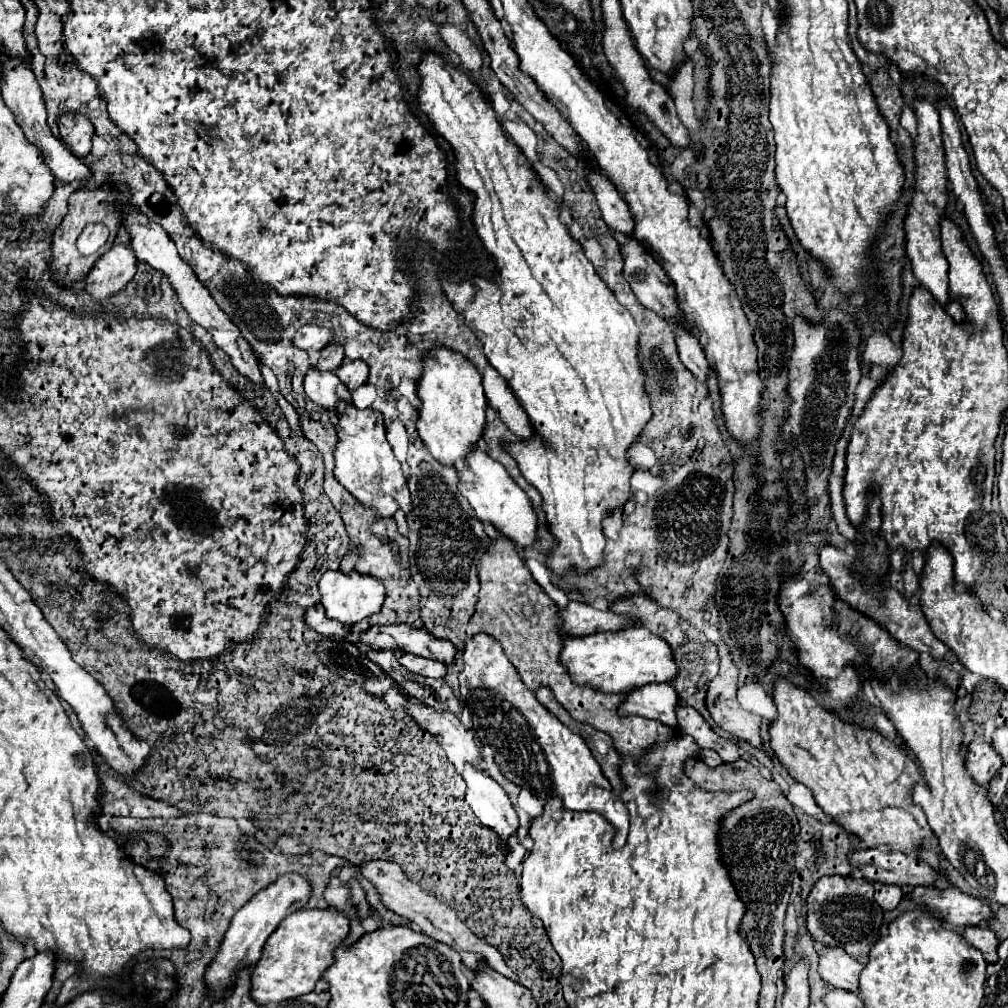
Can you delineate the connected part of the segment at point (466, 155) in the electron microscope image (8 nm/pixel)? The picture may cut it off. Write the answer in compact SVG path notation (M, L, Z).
M437 54L425 56L419 64L419 74L419 108L429 116L435 130L453 146L457 156L457 178L475 194L473 220L477 234L487 252L495 256L499 268L497 282L473 278L455 284L441 278L441 286L453 302L453 308L463 310L465 322L483 342L489 364L507 380L531 418L535 436L509 444L507 452L519 462L525 480L543 496L543 510L551 534L559 540L559 546L549 558L549 566L557 574L563 574L569 566L575 566L579 572L601 566L605 548L601 518L611 508L623 508L627 502L633 470L625 460L625 450L635 442L651 418L649 398L645 396L643 376L637 364L639 328L631 314L615 300L607 284L597 276L581 244L571 238L567 226L559 220L557 204L543 192L531 166L517 160L519 148L505 136L483 92Z

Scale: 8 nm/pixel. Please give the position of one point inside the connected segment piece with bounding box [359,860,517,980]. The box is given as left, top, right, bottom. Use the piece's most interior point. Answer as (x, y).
(440, 922)

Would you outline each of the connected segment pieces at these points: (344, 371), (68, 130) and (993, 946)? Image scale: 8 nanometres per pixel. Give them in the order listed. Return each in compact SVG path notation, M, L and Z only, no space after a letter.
M345 360L337 370L335 374L341 378L341 382L345 382L351 392L357 390L361 384L367 382L367 376L369 376L369 366L361 360Z
M65 112L59 118L59 130L61 130L61 140L75 156L85 158L91 152L91 138L95 128L87 116L81 116L79 112L75 114Z
M967 926L961 932L963 940L981 950L987 962L997 962L997 936L985 926Z

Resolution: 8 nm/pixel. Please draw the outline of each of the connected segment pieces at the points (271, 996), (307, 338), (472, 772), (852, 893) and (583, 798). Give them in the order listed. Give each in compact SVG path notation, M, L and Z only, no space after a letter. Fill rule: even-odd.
M297 910L291 916L287 916L277 930L267 938L261 960L257 962L255 970L251 972L251 998L253 1002L261 1006L279 1004L283 1000L297 998L314 990L317 981L323 974L323 968L327 968L333 962L333 952L339 946L339 942L349 932L349 920L341 912L331 910Z
M301 326L293 336L293 346L301 350L321 350L331 342L331 330L323 326Z
M471 764L463 766L461 776L467 786L465 790L467 806L473 810L473 814L479 818L481 824L499 832L499 838L501 838L499 842L501 846L505 846L507 838L519 826L519 820L511 806L509 796L487 772Z
M853 876L821 878L805 902L807 928L811 936L827 946L841 946L853 960L865 964L871 946L879 940L883 926L883 910L873 898L873 884Z
M477 634L467 642L463 662L465 668L459 674L461 700L469 708L477 738L483 746L491 746L501 774L519 788L527 788L543 802L557 796L567 810L601 814L615 826L613 848L623 848L629 832L629 814L623 800L613 792L609 780L601 772L601 766L593 758L585 740L573 734L537 702L535 694L525 688L517 670L509 664L507 656L491 636Z

